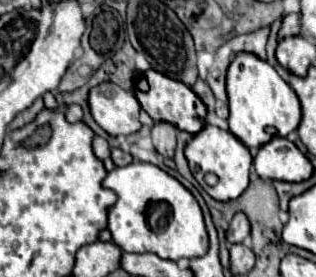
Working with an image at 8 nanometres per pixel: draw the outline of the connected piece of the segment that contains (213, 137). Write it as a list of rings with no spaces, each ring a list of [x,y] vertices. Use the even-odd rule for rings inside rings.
[[[204,125],[198,133],[192,135],[192,141],[186,145],[184,149],[184,155],[188,159],[188,165],[190,165],[190,171],[192,175],[196,177],[196,181],[202,185],[202,189],[218,199],[218,201],[230,201],[230,199],[236,199],[242,195],[242,191],[248,187],[250,179],[250,165],[252,165],[252,155],[248,151],[248,147],[238,139],[234,137],[230,131],[222,131],[214,125]],[[206,173],[212,173],[218,177],[216,185],[208,185],[204,181],[204,175]]]

